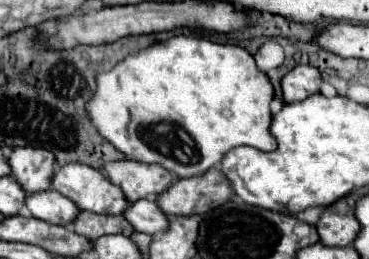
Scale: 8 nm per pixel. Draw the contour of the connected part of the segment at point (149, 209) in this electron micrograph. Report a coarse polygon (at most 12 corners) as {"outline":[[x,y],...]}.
{"outline":[[137,200],[125,220],[145,234],[167,228],[167,216],[153,200]]}

